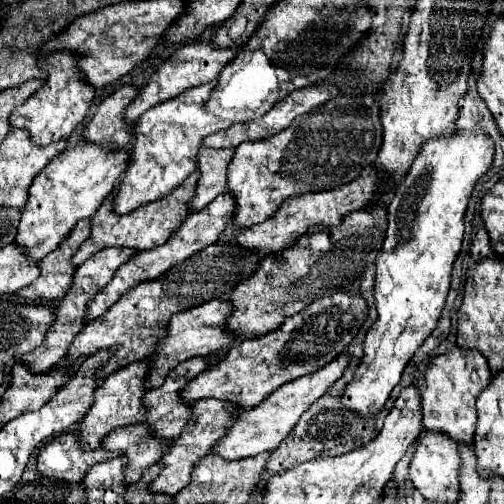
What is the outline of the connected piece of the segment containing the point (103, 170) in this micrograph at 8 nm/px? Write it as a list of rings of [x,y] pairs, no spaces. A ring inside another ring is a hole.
[[[82,141],[76,147],[62,151],[32,181],[28,201],[22,209],[22,217],[18,223],[18,235],[14,237],[14,245],[22,249],[22,255],[26,255],[26,259],[32,261],[44,259],[72,231],[78,219],[86,219],[96,213],[102,201],[114,191],[126,165],[128,165],[126,151],[104,149],[94,143]]]

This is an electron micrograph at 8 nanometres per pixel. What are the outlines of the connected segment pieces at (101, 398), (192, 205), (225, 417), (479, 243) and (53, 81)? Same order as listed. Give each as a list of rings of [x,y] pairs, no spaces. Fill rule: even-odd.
[[[134,361],[126,367],[110,373],[106,377],[106,381],[94,389],[94,403],[82,417],[80,431],[76,431],[78,445],[82,445],[82,449],[98,449],[102,437],[108,435],[112,429],[122,427],[122,425],[134,425],[144,419],[142,377],[146,375],[146,371],[148,371],[148,361]]]
[[[200,149],[198,151],[198,167],[200,173],[196,195],[188,203],[188,211],[204,209],[214,197],[226,191],[226,171],[228,163],[234,155],[234,149]]]
[[[202,399],[190,405],[190,419],[186,423],[186,429],[178,435],[178,439],[170,441],[166,445],[166,451],[162,453],[162,459],[158,463],[162,463],[162,471],[158,475],[158,479],[154,479],[154,483],[150,483],[150,491],[154,493],[162,493],[162,495],[176,495],[182,487],[186,487],[190,483],[190,471],[194,467],[194,463],[204,457],[208,453],[208,449],[226,433],[226,429],[230,427],[230,419],[234,419],[234,415],[230,413],[230,403],[218,401],[218,399]]]
[[[478,227],[476,235],[474,235],[474,241],[472,241],[472,247],[470,247],[470,253],[472,257],[478,261],[478,259],[484,259],[492,253],[490,249],[490,239],[488,239],[488,233],[484,227]]]
[[[58,51],[48,59],[40,59],[38,67],[46,73],[46,79],[34,95],[30,95],[22,105],[18,105],[12,111],[10,123],[14,129],[26,129],[30,133],[32,143],[48,145],[70,137],[74,127],[84,119],[88,107],[92,105],[94,89],[82,81],[82,75],[78,75],[74,57],[66,51]]]

